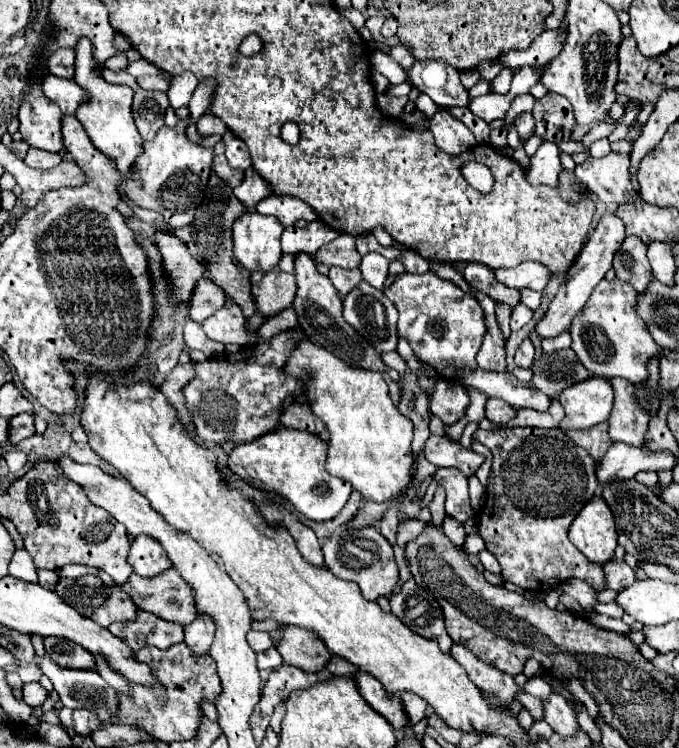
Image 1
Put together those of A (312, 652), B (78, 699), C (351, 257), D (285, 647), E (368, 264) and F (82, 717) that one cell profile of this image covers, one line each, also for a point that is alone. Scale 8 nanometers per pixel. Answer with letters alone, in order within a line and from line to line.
A D
B
C
E
F

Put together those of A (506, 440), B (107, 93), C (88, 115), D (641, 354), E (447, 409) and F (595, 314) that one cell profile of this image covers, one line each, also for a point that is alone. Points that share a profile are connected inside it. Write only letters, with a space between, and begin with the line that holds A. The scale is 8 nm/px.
A
B C
D F
E

